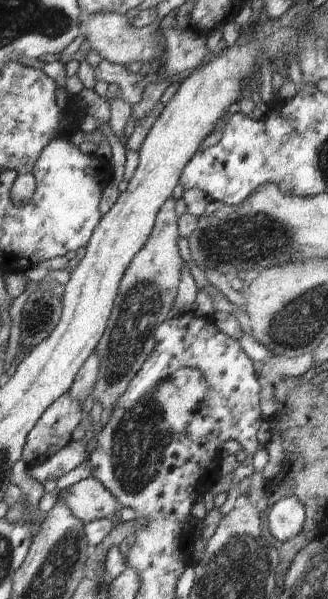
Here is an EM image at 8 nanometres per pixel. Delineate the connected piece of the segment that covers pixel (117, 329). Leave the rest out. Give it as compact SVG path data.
M165 200L156 217L147 244L135 254L119 286L111 318L94 353L99 356L99 371L93 388L93 402L100 402L103 410L115 410L119 396L129 388L133 378L143 368L155 347L157 328L169 319L181 279L183 260L178 248L178 215L176 200Z

